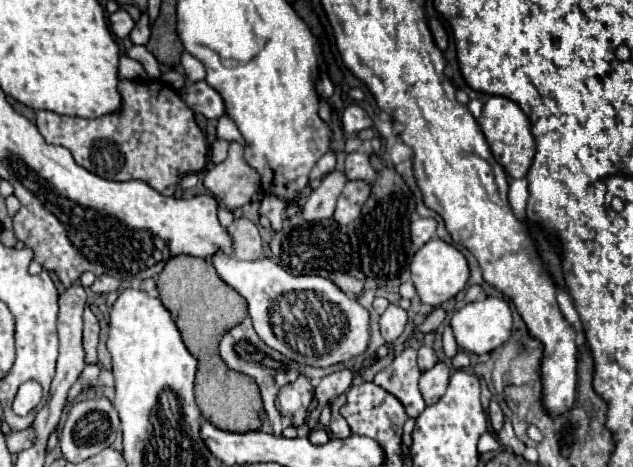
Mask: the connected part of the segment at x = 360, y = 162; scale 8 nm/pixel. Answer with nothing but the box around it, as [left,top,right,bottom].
[345,152,377,184]

